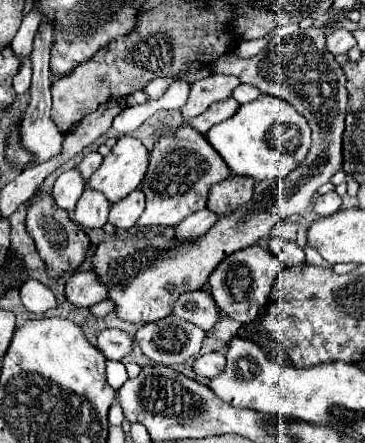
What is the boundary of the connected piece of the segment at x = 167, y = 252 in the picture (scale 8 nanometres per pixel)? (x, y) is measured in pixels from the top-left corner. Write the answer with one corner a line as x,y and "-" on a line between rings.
300,29
290,37
274,37
258,55
242,59
236,53
220,55
210,67
214,73
236,75
240,83
254,85
262,93
270,93
288,101
308,121
312,129
312,145
306,159
286,177
278,181
256,183
250,203
222,217
198,241
174,243
172,235
154,239
104,239
94,257
94,271
108,287
108,297
116,303
116,315
130,323
154,323
172,313
174,301
190,291
202,289
216,265
230,253
258,243
284,217
302,213
312,203
320,185
342,169
342,133
346,119
346,75
326,51
326,29

